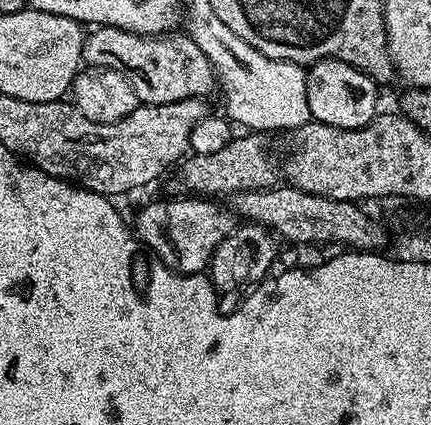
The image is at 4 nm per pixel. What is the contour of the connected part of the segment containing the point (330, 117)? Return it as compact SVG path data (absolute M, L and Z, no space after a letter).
M325 57L322 61L308 66L305 69L305 83L310 118L319 123L327 123L331 127L358 129L371 124L379 112L378 82L372 81L363 71L342 61L336 61L334 57Z

